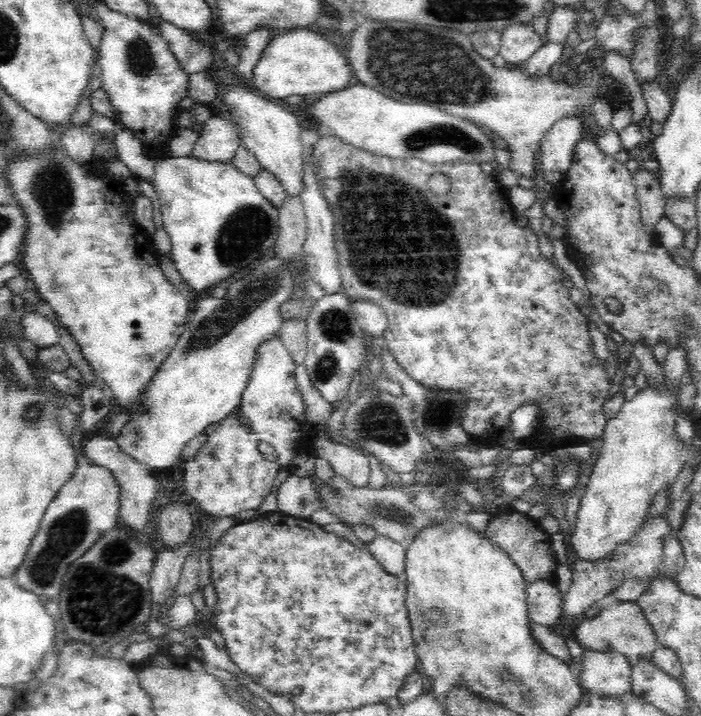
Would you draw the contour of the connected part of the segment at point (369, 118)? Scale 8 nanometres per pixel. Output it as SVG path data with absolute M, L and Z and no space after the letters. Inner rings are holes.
M357 82L320 96L311 109L313 120L325 132L365 151L392 158L416 157L430 164L472 161L498 162L494 142L478 125L450 116L426 104L402 104Z

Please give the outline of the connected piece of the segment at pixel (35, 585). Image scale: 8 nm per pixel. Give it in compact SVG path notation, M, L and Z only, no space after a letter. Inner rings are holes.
M82 452L78 453L72 478L48 504L24 562L16 569L13 578L24 590L38 596L58 596L68 566L106 531L118 526L118 522L121 522L119 510L119 488L112 472L90 461Z

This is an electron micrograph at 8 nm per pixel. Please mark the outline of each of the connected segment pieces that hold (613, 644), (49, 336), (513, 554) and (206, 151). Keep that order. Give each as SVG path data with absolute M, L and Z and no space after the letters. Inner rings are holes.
M636 601L614 603L600 611L595 617L579 620L573 634L582 648L588 651L619 652L628 659L631 667L634 667L640 658L651 660L653 652L658 647L654 629L646 620Z
M26 312L22 318L22 331L26 340L33 342L39 349L46 349L59 344L59 329L42 314Z
M515 510L504 511L490 520L484 535L510 555L512 561L522 570L527 584L540 578L557 576L556 570L559 562L552 548L550 534L539 522L531 522L528 513Z
M214 111L203 124L191 156L210 162L231 162L241 145L236 124L225 111Z

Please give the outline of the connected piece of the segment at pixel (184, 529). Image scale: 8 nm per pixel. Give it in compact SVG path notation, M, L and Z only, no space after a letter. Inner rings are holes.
M189 499L171 501L158 516L158 530L165 548L180 548L186 544L194 528L194 520L188 509Z

